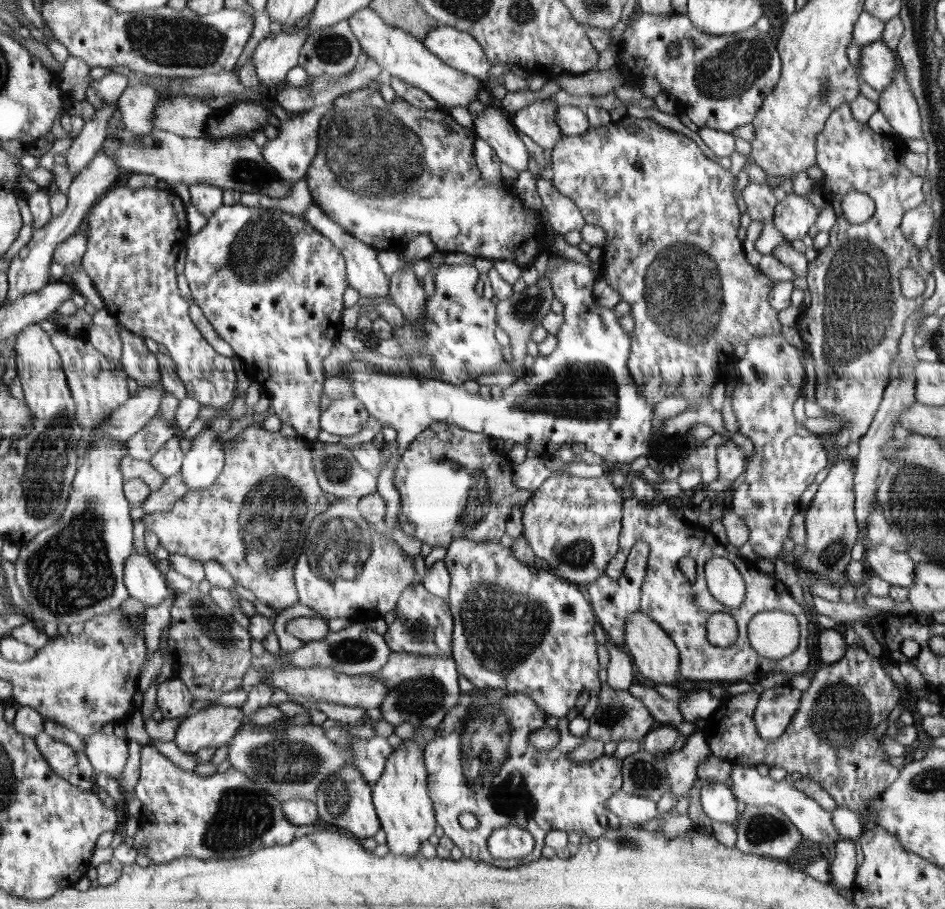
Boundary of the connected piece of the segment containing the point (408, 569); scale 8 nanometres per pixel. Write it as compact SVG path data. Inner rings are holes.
M348 497L336 500L326 513L312 522L305 540L302 560L295 566L299 602L313 608L324 619L348 618L352 623L365 624L383 618L398 606L404 590L413 585L415 568L400 546L386 538L384 528L368 523L358 507L359 499Z

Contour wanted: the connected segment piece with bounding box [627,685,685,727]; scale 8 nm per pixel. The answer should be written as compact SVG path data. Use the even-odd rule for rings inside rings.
M632 685L627 691L635 698L640 699L658 722L664 722L666 726L676 727L685 721L681 710L676 704L664 699L654 688L644 685Z

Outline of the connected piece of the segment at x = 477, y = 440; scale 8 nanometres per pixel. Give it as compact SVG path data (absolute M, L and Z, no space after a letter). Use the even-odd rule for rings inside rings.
M433 422L411 442L407 452L399 457L394 471L394 486L401 496L402 513L399 522L403 531L406 535L417 536L422 543L445 549L448 549L455 539L462 538L474 542L500 542L512 508L518 508L518 504L526 505L531 494L530 491L514 486L512 465L507 456L500 456L498 452L488 450L484 434L472 433L457 424Z

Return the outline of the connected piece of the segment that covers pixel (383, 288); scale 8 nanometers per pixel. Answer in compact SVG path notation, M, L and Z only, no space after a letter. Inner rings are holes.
M314 202L306 207L306 210L303 212L303 218L307 218L307 222L311 223L316 231L320 231L328 238L331 238L332 242L342 251L343 257L347 258L348 278L351 281L351 286L359 292L360 296L372 296L372 298L376 298L376 296L386 296L386 294L389 294L390 280L386 278L378 262L378 250L376 248L371 247L368 243L362 242L359 238L350 234L348 230L340 226L340 223L337 223L335 219L330 218Z

